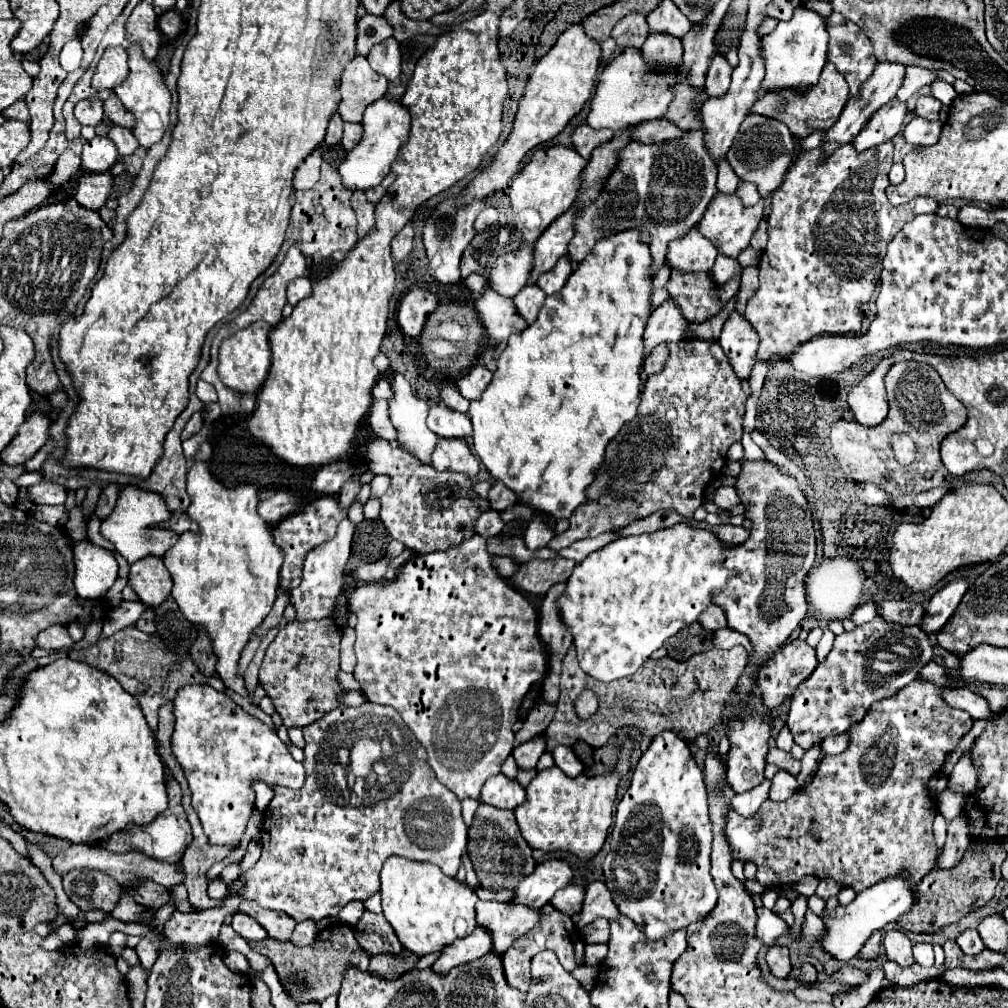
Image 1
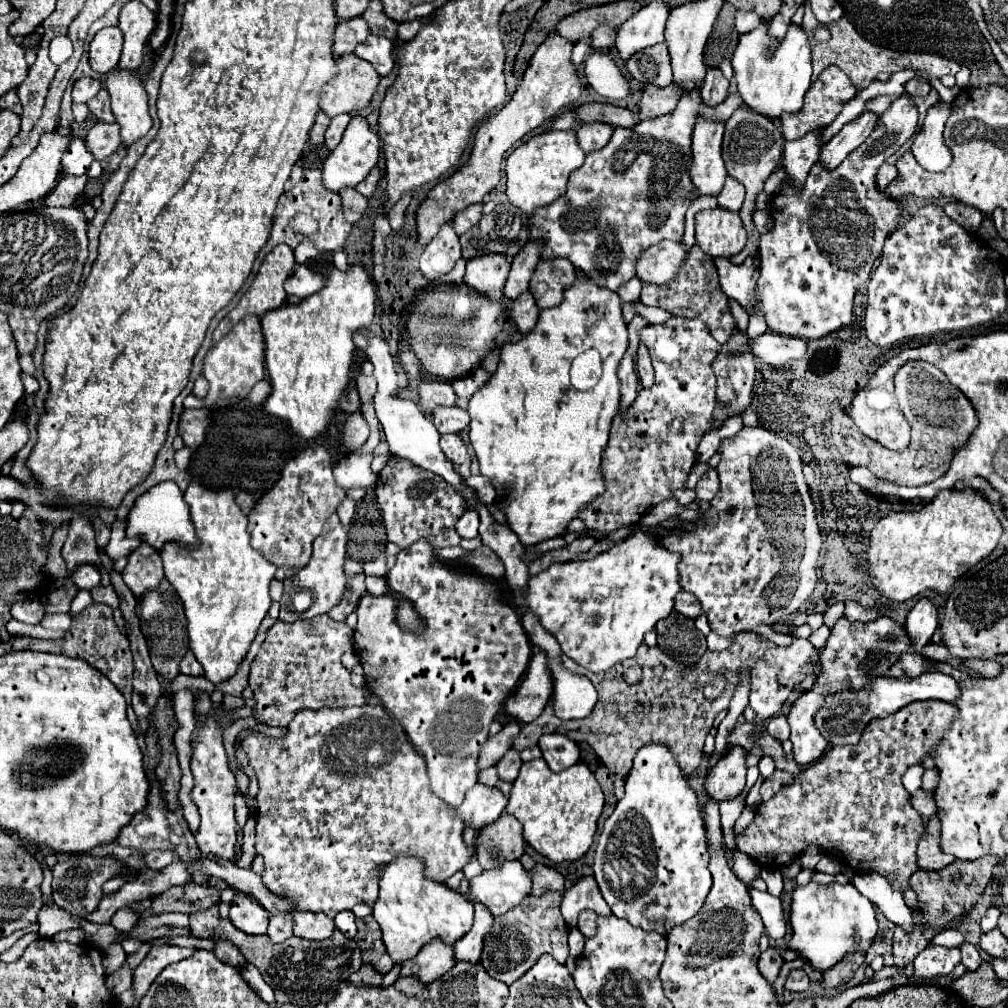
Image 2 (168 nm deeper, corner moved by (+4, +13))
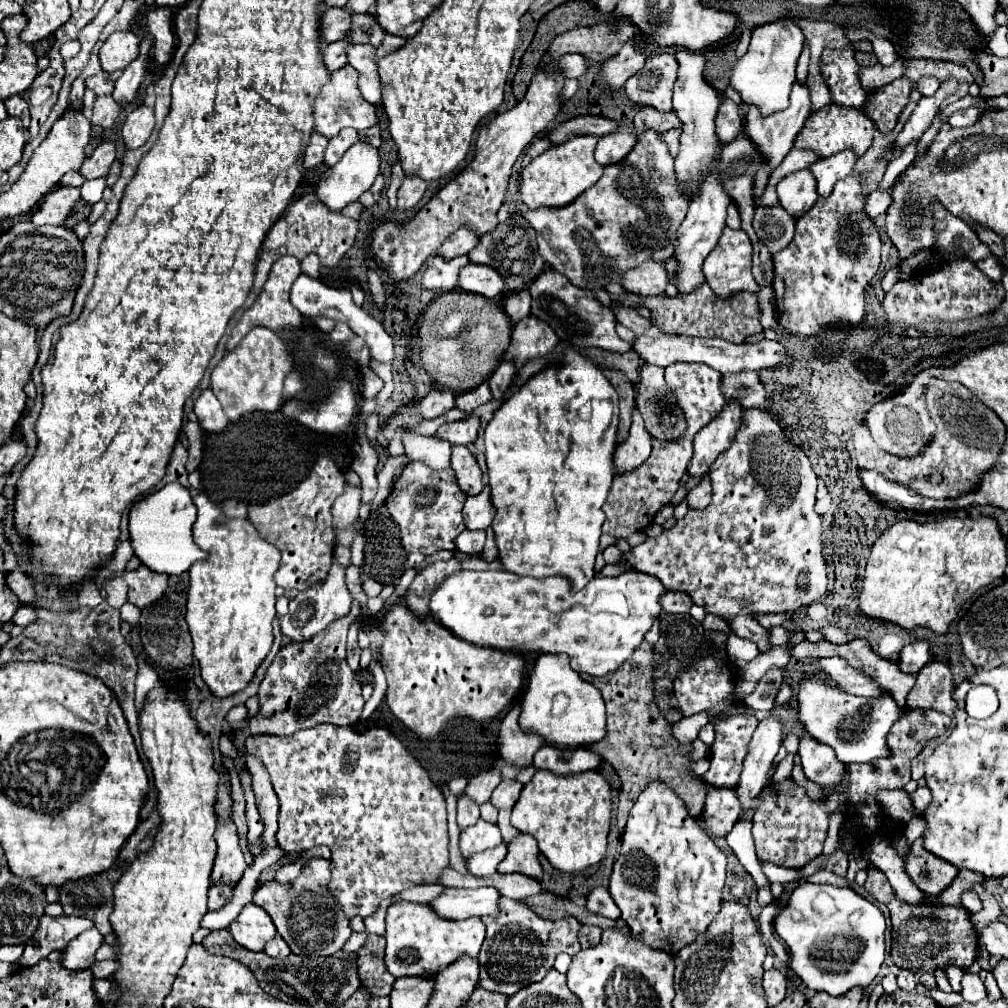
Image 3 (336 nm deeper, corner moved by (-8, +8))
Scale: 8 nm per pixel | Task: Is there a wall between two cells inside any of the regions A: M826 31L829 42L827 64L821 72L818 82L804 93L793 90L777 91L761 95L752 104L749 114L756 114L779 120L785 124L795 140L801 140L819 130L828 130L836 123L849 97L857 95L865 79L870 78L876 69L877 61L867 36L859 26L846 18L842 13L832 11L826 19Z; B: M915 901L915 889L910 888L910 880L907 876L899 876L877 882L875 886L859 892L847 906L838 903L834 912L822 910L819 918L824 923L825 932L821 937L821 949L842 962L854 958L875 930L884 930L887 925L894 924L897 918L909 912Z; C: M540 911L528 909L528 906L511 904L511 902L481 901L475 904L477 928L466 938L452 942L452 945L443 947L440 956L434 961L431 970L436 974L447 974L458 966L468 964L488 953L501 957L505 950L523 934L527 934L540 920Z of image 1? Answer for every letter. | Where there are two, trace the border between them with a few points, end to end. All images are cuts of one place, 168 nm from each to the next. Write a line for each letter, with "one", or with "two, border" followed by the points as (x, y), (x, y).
A: two, border (827, 62), (843, 77), (847, 83), (850, 96)
B: one
C: two, border (477, 926), (479, 925), (489, 933), (491, 937), (491, 952)

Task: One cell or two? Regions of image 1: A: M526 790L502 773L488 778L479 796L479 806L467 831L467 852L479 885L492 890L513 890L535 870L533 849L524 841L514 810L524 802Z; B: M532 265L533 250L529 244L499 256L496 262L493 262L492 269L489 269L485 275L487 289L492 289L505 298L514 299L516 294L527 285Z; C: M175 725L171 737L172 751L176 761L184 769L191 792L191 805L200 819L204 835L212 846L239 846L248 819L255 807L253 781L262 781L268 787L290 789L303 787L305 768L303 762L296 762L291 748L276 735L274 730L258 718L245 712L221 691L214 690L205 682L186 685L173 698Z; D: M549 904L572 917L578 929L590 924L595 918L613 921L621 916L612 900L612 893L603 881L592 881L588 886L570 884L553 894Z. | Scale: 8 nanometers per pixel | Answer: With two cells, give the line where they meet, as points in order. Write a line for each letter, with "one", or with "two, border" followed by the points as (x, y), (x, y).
A: two, border (479, 803), (493, 805), (499, 809), (513, 810)
B: one
C: one
D: two, border (585, 887), (580, 909), (572, 917)

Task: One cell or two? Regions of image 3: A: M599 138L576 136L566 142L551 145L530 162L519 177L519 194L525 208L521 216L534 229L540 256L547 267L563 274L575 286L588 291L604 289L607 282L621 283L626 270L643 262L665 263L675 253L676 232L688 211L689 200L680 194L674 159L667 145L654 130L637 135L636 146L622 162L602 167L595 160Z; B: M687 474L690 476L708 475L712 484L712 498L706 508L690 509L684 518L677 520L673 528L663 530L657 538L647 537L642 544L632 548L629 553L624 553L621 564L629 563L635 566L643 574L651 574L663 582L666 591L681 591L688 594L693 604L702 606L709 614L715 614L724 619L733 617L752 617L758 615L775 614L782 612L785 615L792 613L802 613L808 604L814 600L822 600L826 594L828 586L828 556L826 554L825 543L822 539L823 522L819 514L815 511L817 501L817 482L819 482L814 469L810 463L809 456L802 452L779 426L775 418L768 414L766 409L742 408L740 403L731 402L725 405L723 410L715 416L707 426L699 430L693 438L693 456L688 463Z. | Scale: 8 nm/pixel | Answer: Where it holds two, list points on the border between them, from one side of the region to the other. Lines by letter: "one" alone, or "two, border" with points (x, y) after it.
A: two, border (604, 167), (599, 178), (570, 203), (561, 207), (540, 206), (534, 209), (525, 208)
B: two, border (744, 409), (740, 425), (731, 444), (715, 458), (707, 469), (707, 474)

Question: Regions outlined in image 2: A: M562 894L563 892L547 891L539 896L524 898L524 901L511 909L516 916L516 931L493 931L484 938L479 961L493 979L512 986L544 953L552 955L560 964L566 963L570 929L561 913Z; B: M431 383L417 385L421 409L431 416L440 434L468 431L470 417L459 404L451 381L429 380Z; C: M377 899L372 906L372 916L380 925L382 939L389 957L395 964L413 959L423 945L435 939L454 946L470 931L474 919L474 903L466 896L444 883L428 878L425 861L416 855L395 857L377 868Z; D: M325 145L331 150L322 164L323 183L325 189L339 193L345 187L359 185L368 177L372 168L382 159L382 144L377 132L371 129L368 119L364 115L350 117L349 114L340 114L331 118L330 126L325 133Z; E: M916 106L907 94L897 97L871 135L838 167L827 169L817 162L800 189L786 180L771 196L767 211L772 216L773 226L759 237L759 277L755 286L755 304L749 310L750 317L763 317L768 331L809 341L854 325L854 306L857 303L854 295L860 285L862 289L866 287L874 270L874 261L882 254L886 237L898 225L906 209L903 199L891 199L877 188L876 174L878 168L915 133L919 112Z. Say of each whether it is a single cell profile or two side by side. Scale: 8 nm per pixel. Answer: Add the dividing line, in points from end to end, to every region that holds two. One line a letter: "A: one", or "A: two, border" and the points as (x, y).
A: one
B: two, border (459, 404), (449, 406), (438, 405), (430, 414)
C: one
D: two, border (350, 117), (339, 143), (331, 150)
E: one

